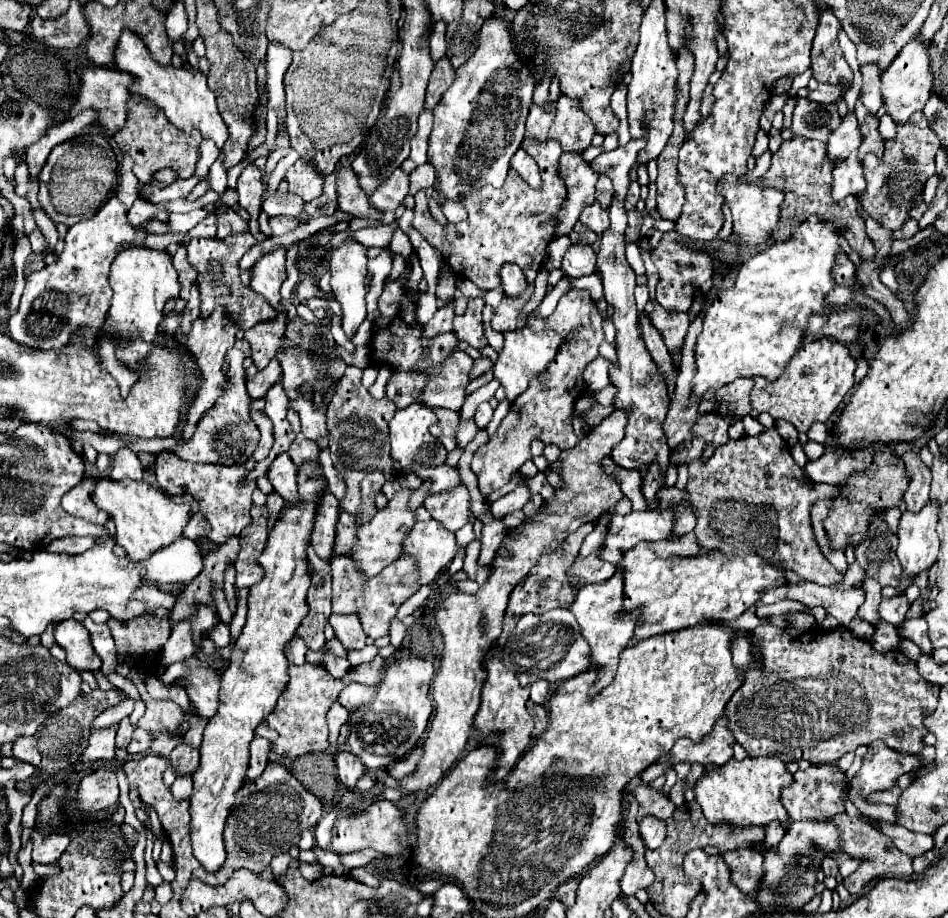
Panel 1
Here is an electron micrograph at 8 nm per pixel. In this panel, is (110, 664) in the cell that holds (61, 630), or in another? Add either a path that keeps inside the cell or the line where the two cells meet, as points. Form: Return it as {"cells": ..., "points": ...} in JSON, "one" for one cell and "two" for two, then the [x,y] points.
{"cells":"two","points":[[83,623],[85,625],[85,628],[89,631],[95,652],[97,653],[97,656],[99,656],[99,658],[101,659],[101,669]]}

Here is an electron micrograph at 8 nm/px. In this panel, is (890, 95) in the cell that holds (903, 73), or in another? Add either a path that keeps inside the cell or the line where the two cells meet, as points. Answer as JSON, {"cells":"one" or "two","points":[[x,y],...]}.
{"cells":"one","points":[[897,84]]}

